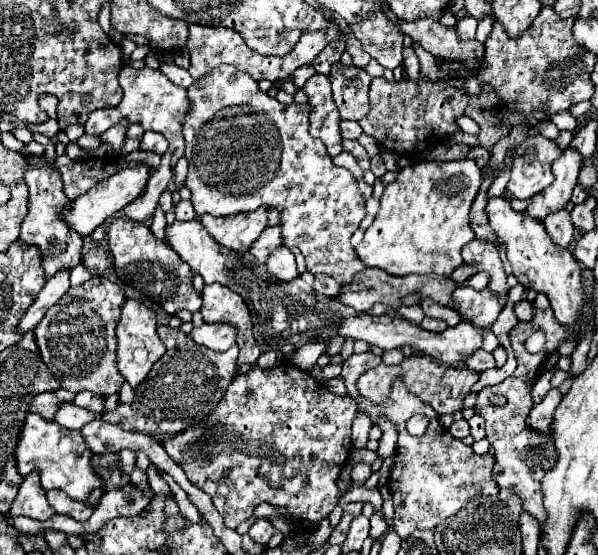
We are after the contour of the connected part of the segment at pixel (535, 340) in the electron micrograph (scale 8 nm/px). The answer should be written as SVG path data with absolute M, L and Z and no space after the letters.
M543 330L533 332L533 334L527 338L527 342L525 342L525 350L527 350L527 352L539 352L543 346L545 346L545 334L543 334Z

